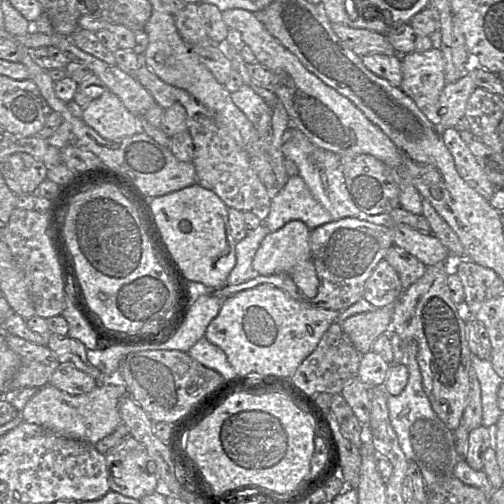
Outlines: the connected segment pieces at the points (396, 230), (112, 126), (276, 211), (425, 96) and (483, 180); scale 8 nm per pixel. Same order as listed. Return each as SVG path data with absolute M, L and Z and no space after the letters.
M402 223L386 226L393 232L393 243L415 256L426 267L445 263L450 257L448 249L432 233L423 233Z
M111 92L91 100L81 120L103 138L119 140L143 132L140 118L134 116Z
M290 176L284 187L277 192L271 192L270 211L263 224L270 232L275 232L287 222L299 220L310 230L334 221L331 214L312 196L304 180L299 176Z
M440 49L401 55L400 89L409 96L426 118L439 127L439 98L446 85L445 61Z
M456 127L442 132L442 139L454 159L460 177L487 201L498 189L488 179L467 144L462 140Z

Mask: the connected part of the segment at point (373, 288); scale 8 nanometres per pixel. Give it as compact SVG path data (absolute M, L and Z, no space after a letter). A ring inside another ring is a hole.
M382 259L364 284L363 297L375 308L395 304L403 292L398 273Z

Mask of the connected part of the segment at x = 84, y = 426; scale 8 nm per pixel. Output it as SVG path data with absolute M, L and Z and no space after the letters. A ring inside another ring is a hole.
M120 380L100 382L91 392L81 395L70 395L47 384L40 387L26 403L21 415L25 422L37 424L62 437L94 445L111 434L122 422L119 400L125 395L127 395L126 387Z

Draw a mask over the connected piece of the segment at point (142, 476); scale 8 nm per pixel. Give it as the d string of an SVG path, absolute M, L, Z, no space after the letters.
M134 437L125 438L105 458L111 491L140 500L158 489L157 464L156 471L148 471L147 464L153 459Z

